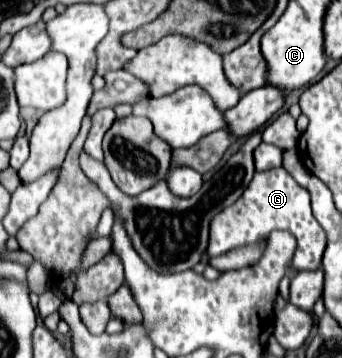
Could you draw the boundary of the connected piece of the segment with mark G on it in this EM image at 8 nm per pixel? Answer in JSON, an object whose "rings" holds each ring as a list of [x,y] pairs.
{"rings":[[[284,167],[264,171],[264,173],[256,171],[250,187],[242,193],[242,197],[212,219],[208,257],[218,257],[246,245],[268,243],[272,231],[288,231],[298,241],[298,247],[288,267],[290,273],[298,273],[304,269],[310,271],[320,269],[320,261],[326,248],[326,233],[312,215],[308,191],[300,187]]]}

